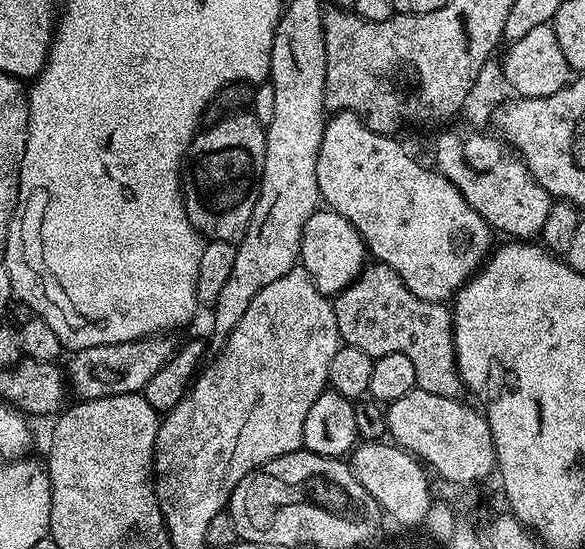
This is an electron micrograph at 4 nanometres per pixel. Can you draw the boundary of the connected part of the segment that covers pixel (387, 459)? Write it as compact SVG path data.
M360 442L351 453L350 467L370 498L378 499L399 525L419 529L427 521L434 507L432 488L428 485L425 465L415 456L392 442Z

